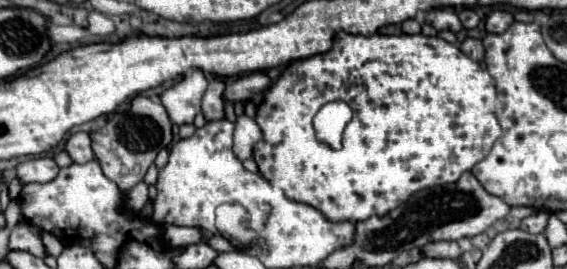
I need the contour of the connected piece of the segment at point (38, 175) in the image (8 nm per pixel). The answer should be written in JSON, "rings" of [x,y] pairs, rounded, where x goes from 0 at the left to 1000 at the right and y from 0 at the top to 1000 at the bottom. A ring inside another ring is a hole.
{"rings":[[[67,584],[67,591],[49,591],[28,621],[28,658],[35,680],[81,680],[92,673],[102,651],[102,613],[88,584]]]}

